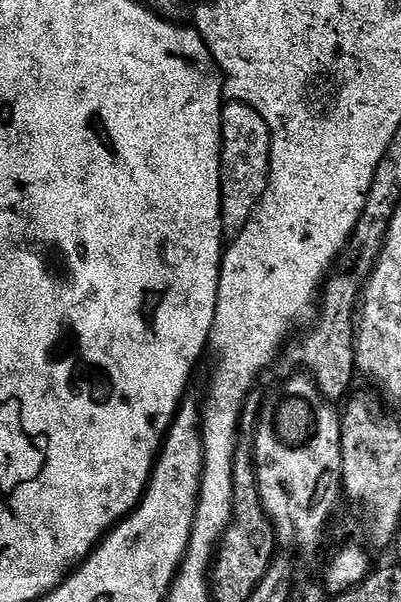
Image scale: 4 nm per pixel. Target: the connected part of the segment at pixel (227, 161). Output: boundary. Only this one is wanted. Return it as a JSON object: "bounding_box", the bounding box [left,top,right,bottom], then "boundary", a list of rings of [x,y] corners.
{"bounding_box":[222,101,271,240],"boundary":[[[229,101],[222,110],[222,233],[233,240],[244,232],[270,179],[271,132],[255,109]]]}

